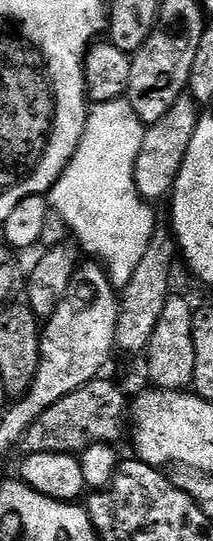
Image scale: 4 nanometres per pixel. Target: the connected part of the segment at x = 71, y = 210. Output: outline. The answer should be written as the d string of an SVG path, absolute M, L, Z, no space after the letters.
M125 99L93 105L87 111L86 129L76 154L48 193L49 207L60 212L77 247L106 269L118 290L132 278L156 227L153 207L142 199L134 181L136 158L145 137L142 120Z

